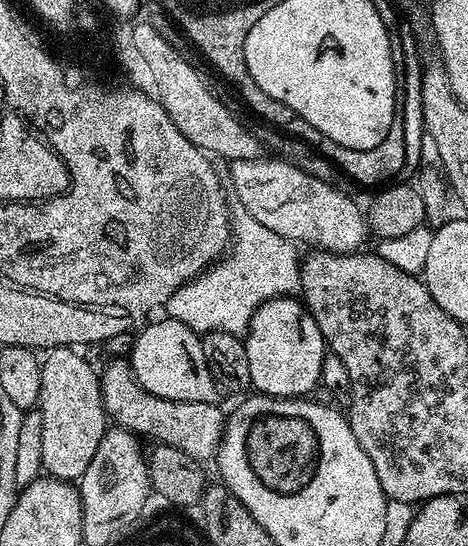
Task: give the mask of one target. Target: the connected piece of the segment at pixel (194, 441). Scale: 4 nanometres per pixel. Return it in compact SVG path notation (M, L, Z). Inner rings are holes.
M127 359L110 361L99 377L104 411L113 425L125 428L127 432L135 432L141 438L149 436L156 444L174 446L201 462L211 461L215 457L224 438L226 419L225 409L220 409L219 403L178 402L170 398L158 398L158 394L150 394L136 381L132 365Z

